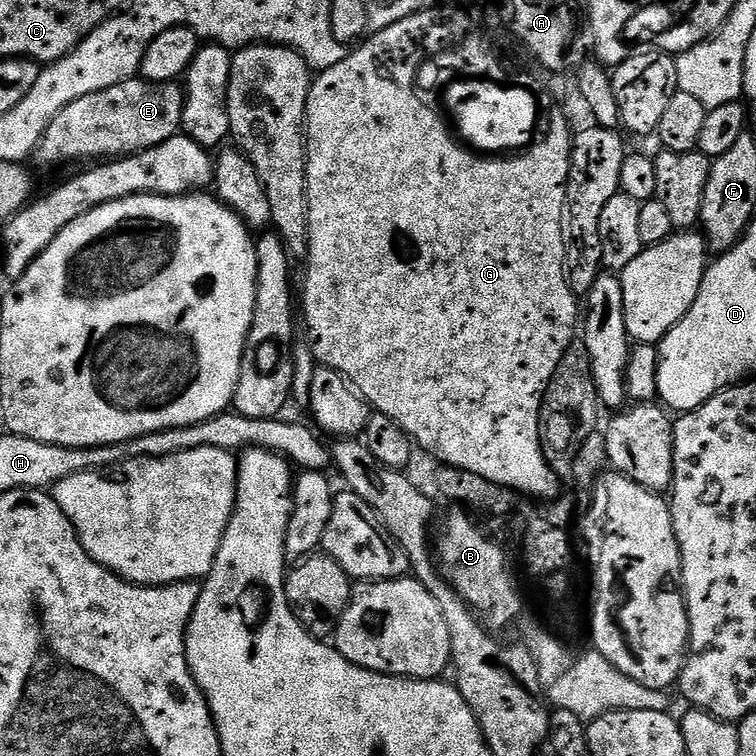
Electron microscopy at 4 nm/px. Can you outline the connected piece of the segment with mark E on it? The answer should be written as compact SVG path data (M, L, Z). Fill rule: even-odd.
M133 78L118 86L110 86L110 90L102 90L98 94L86 94L86 98L78 98L78 102L70 102L66 110L58 110L54 122L50 122L50 126L46 126L46 134L42 134L40 144L34 153L34 161L36 160L40 168L56 168L59 164L70 163L71 160L96 162L101 158L133 156L135 152L157 148L171 136L177 135L182 128L183 113L184 90L179 83L151 84L143 78Z

